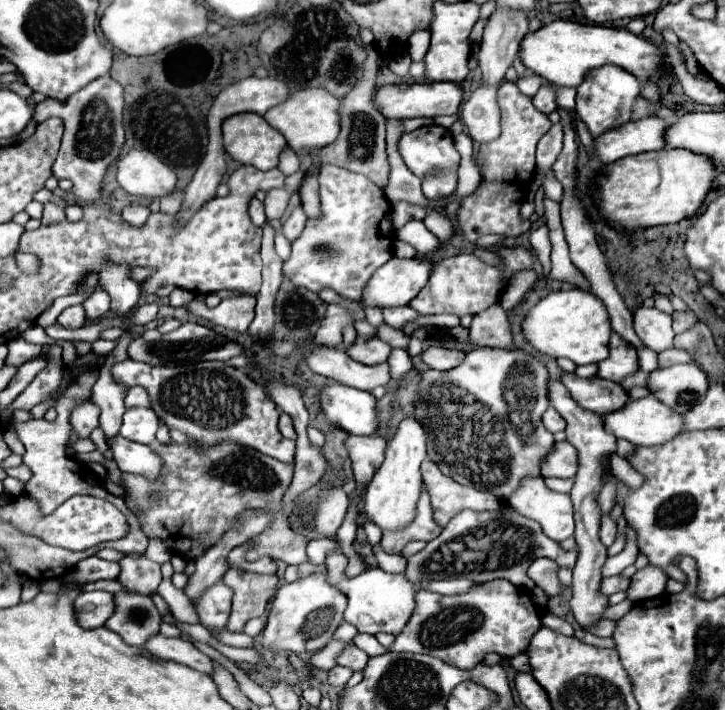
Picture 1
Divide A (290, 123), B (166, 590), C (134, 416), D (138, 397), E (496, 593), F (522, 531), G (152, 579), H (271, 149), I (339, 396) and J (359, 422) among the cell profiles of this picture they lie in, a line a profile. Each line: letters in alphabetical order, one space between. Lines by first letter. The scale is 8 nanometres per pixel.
A
B
C
D
E
F
G
H
I J

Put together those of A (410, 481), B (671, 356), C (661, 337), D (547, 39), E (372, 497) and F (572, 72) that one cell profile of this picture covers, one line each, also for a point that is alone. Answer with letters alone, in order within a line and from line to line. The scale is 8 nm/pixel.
A E
B
C
D F

